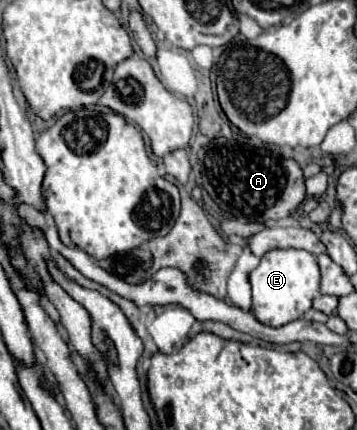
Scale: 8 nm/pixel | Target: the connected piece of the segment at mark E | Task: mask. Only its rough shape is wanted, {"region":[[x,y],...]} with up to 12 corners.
{"region":[[273,249],[251,271],[253,315],[281,327],[319,295],[317,257]]}

